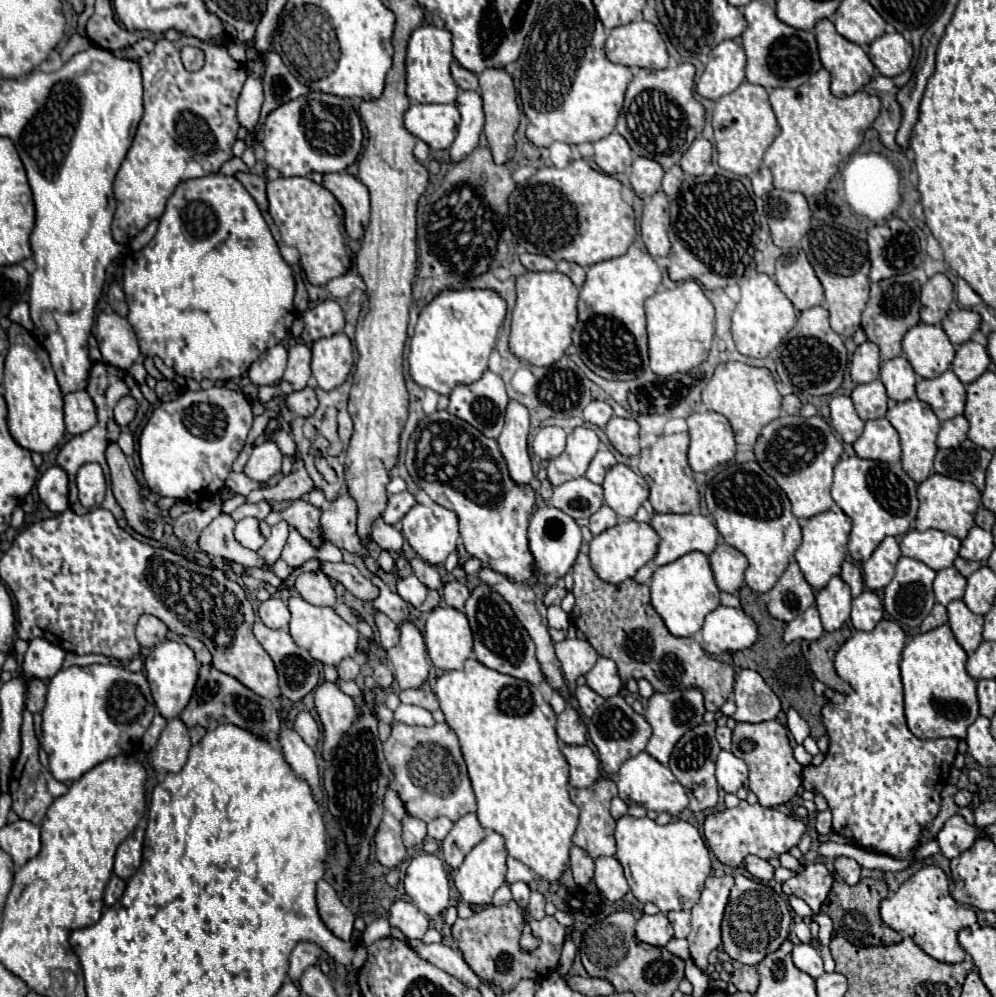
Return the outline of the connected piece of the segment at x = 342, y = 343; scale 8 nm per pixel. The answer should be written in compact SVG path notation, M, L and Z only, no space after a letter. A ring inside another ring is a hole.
M346 335L324 337L312 345L312 375L324 391L340 387L350 375L352 365L352 343Z

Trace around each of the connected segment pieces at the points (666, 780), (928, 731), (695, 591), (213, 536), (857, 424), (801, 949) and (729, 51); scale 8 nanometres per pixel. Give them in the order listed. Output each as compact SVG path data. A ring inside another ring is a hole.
M646 751L638 753L636 757L630 757L620 767L620 771L618 771L618 797L626 805L640 805L648 811L670 813L672 817L678 817L688 807L686 789L676 781L676 777L672 775L672 771L666 765L658 763Z
M940 625L928 633L916 635L902 651L902 683L904 705L910 731L918 739L956 737L964 739L968 725L976 721L978 695L976 679L966 673L966 653L954 639L948 625Z
M692 551L680 559L662 565L654 571L650 581L652 605L662 617L668 631L676 637L692 637L704 625L704 617L720 605L720 591L716 587L710 561L704 553Z
M220 513L200 535L198 545L202 551L206 551L208 555L216 555L216 557L226 557L242 567L264 567L264 559L252 551L242 547L236 539L234 539L234 525L236 521L228 515L228 513Z
M836 395L830 401L830 411L832 427L836 429L836 433L842 437L844 443L854 443L864 431L864 421L858 417L852 399L846 395Z
M796 943L792 949L792 961L794 965L808 973L810 977L820 977L824 973L824 965L822 965L822 957L820 953L812 947L812 945L804 945L804 943Z
M736 41L718 43L712 53L704 73L698 79L696 91L706 99L720 99L732 93L744 81L746 53Z

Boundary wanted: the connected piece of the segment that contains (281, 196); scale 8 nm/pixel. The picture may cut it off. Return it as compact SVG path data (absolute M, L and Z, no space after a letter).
M278 177L274 181L268 181L268 201L270 201L270 215L274 223L280 227L282 241L300 251L300 265L312 285L326 285L330 279L340 277L350 269L352 261L350 261L350 253L346 251L344 235L340 229L342 217L340 211L336 213L338 209L336 197L326 187L314 183L308 177Z

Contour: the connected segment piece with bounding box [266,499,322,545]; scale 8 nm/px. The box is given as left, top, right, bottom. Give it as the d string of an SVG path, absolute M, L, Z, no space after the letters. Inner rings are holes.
M296 499L292 501L284 511L272 511L268 517L266 517L266 523L268 525L274 525L276 523L276 515L286 521L288 525L296 527L300 531L300 535L304 539L308 539L312 545L320 545L322 543L322 535L320 535L320 529L318 529L318 519L320 519L320 509L312 507L308 501L304 499Z

